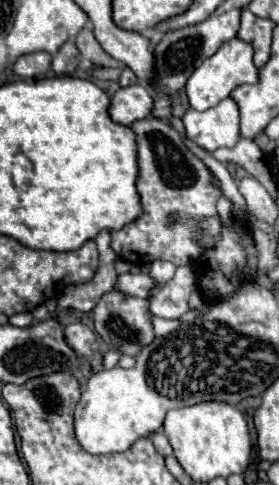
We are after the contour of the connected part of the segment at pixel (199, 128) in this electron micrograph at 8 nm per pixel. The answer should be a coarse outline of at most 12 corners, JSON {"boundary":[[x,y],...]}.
{"boundary":[[226,98],[186,110],[186,138],[214,152],[238,142],[238,106]]}

